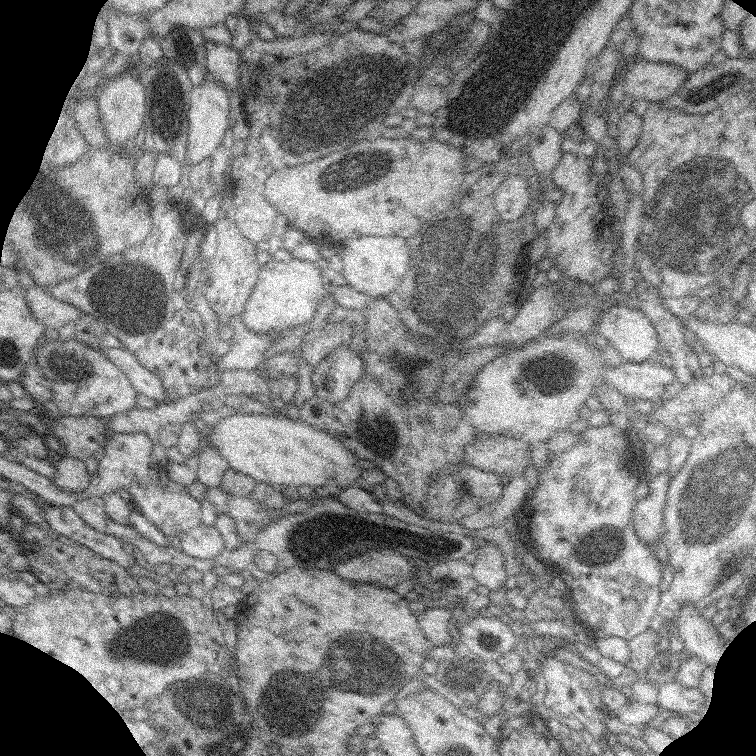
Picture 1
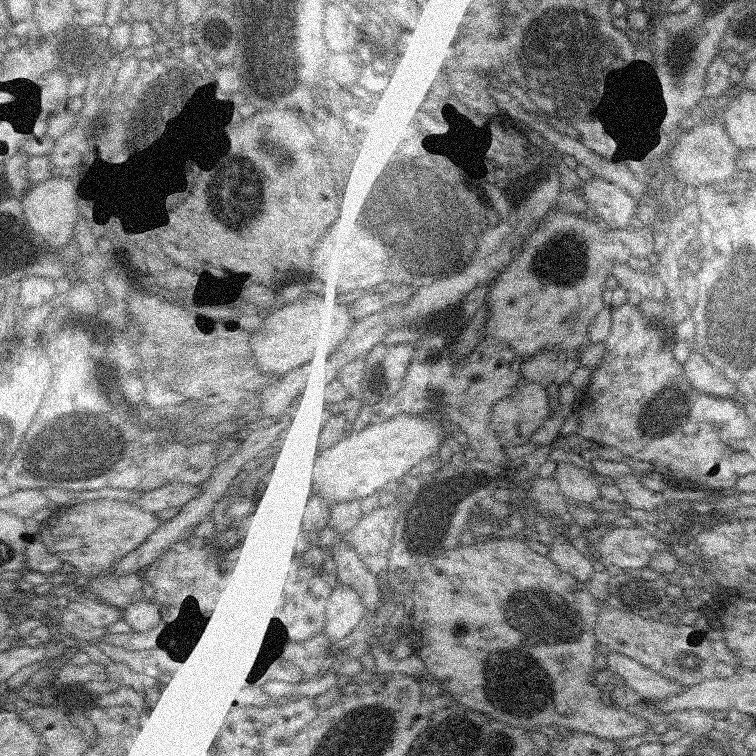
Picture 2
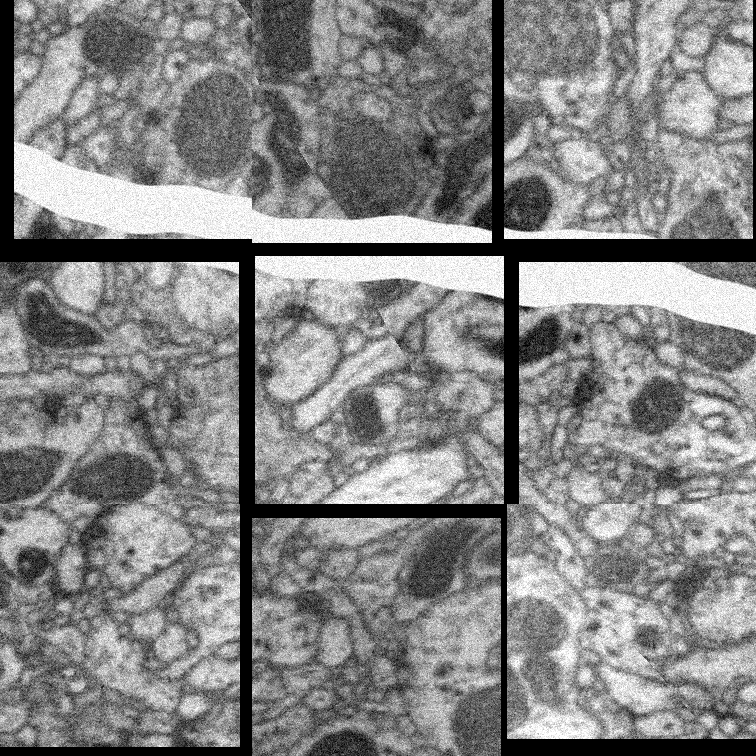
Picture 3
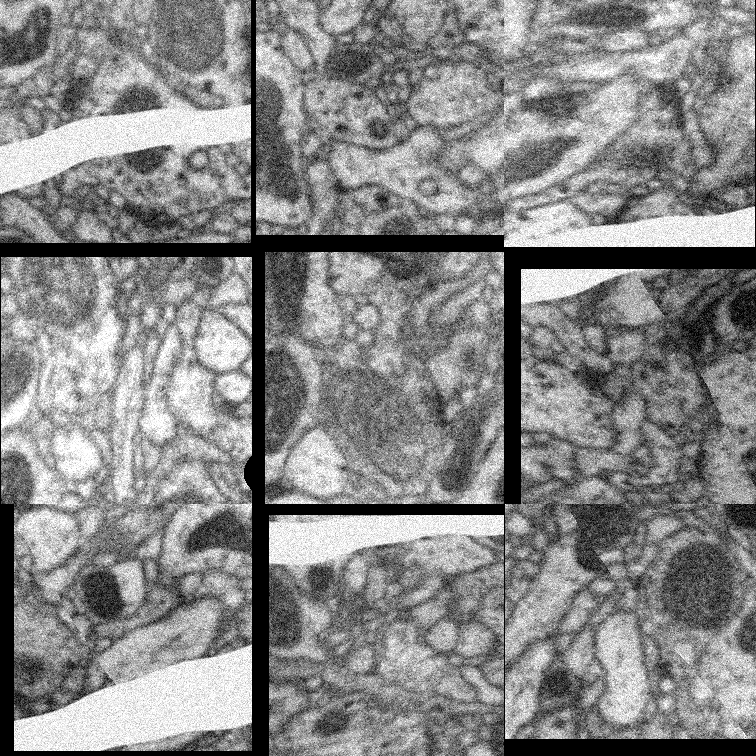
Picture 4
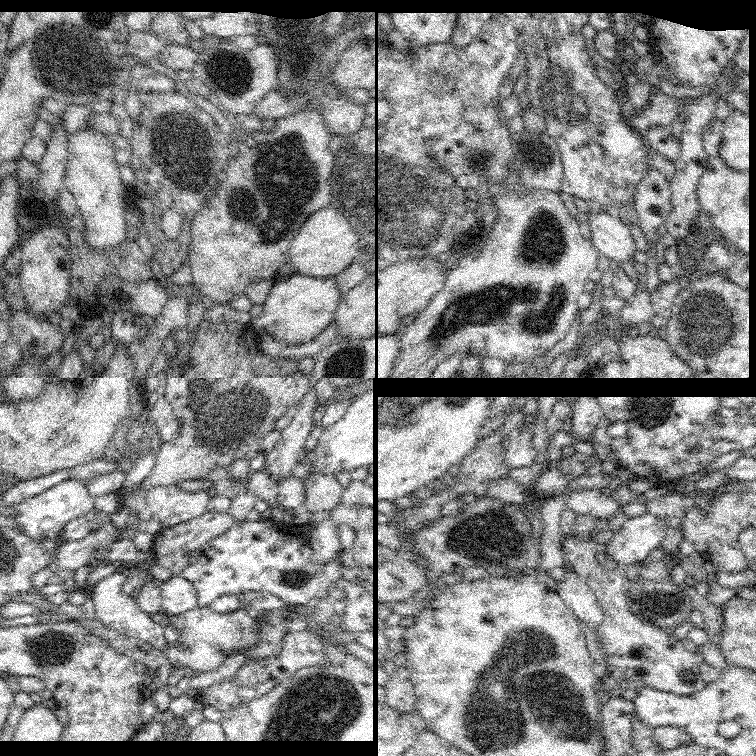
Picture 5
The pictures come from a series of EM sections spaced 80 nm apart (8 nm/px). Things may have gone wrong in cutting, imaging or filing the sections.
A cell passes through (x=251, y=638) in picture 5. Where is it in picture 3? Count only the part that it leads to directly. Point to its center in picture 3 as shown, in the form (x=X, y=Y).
(x=210, y=675)

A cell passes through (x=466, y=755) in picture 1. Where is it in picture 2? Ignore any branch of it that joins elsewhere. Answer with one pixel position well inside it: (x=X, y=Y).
(x=679, y=653)

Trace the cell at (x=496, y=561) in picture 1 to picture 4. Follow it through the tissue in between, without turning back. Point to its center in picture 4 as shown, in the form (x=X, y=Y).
(x=88, y=228)

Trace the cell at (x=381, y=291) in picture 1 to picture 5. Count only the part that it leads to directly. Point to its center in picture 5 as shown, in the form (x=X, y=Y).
(x=324, y=248)

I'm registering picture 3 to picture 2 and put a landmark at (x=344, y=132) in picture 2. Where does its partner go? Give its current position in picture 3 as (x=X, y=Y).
(x=343, y=108)

